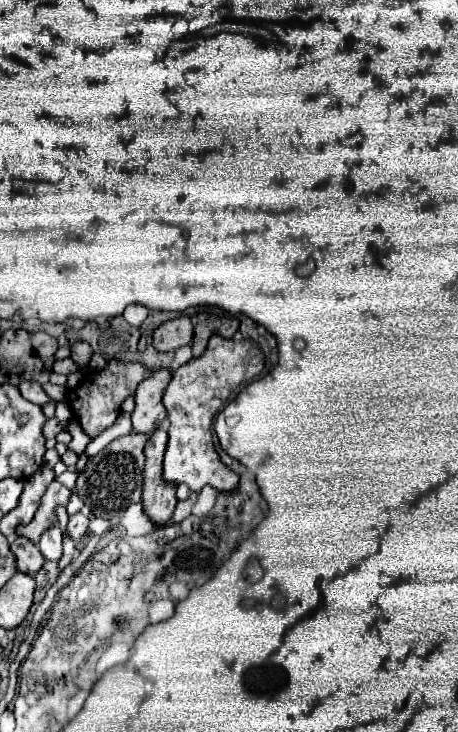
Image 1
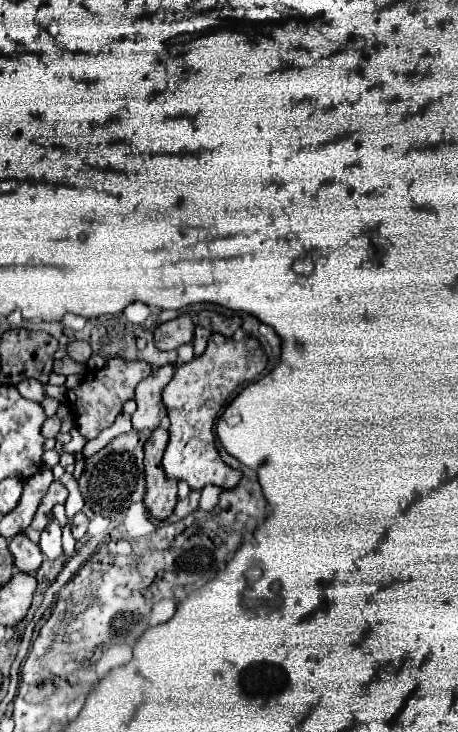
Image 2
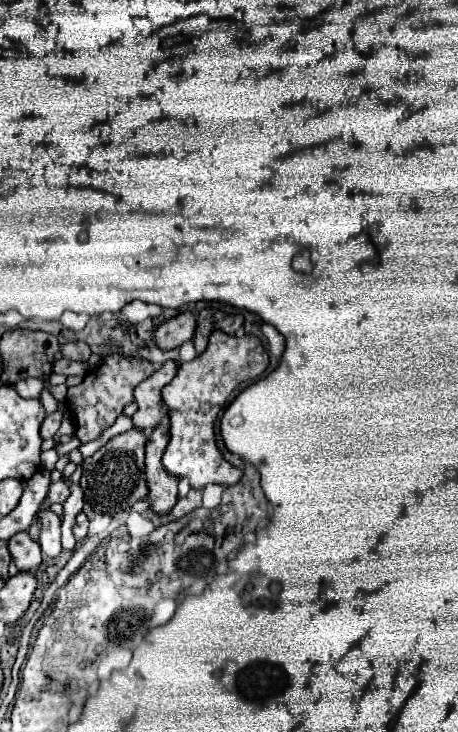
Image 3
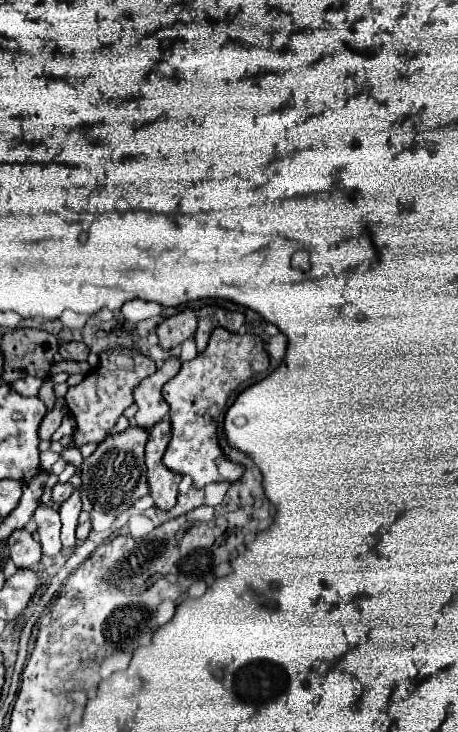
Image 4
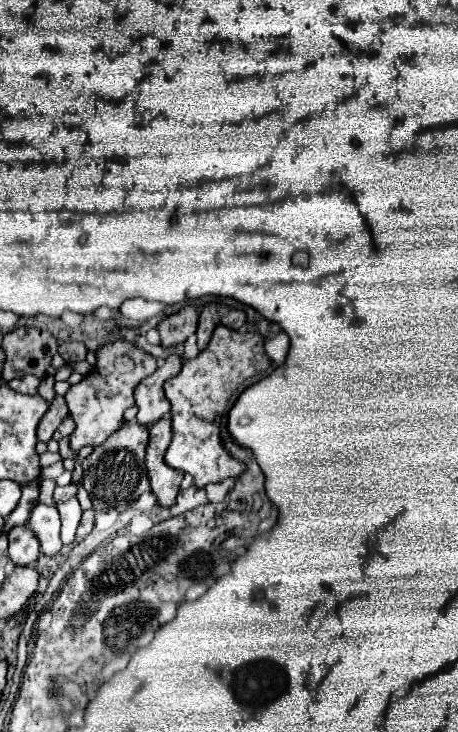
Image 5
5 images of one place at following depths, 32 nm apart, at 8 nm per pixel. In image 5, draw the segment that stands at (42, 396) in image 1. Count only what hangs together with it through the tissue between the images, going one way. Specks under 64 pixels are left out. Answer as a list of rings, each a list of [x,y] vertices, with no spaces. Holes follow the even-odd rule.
[[[32,374],[8,382],[8,386],[10,386],[12,390],[16,390],[18,394],[36,394],[36,392],[38,392],[38,384],[40,384],[40,378],[32,376]]]

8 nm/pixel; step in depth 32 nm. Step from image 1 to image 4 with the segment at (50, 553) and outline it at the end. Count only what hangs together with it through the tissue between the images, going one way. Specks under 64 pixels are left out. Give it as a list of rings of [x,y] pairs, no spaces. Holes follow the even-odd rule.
[[[40,504],[34,512],[34,524],[36,532],[40,538],[42,554],[46,556],[56,556],[62,550],[60,542],[60,516],[54,508]]]

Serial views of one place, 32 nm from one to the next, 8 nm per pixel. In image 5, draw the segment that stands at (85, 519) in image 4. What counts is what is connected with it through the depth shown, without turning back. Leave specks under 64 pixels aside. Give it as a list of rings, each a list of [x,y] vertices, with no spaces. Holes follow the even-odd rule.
[[[84,510],[82,514],[82,522],[78,526],[78,532],[76,532],[76,540],[84,540],[94,528],[94,510]]]

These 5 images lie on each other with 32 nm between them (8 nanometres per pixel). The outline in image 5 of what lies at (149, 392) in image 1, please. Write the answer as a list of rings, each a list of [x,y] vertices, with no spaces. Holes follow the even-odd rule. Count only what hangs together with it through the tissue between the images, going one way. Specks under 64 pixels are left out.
[[[172,354],[166,358],[162,368],[158,368],[154,374],[144,378],[144,382],[140,382],[140,386],[134,392],[136,406],[138,406],[136,420],[140,424],[154,424],[160,418],[164,418],[166,414],[170,414],[170,404],[168,404],[168,398],[164,396],[162,386],[168,378],[172,378],[180,372],[182,364],[184,364],[182,356]]]

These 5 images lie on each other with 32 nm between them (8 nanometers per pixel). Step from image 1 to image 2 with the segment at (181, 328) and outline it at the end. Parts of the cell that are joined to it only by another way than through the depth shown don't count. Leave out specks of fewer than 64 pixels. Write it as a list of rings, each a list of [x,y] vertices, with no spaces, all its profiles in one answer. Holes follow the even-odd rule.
[[[182,314],[174,320],[160,324],[154,332],[154,342],[158,350],[176,350],[182,344],[192,342],[194,338],[194,322],[190,314]]]

